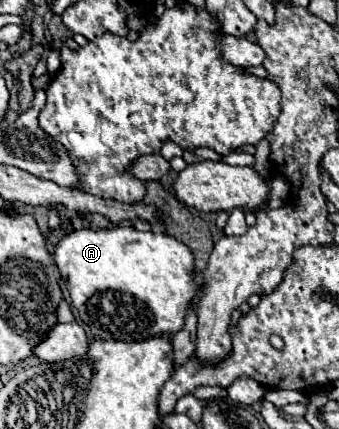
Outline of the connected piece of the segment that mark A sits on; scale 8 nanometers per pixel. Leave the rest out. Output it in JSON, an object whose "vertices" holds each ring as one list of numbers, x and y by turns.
{"vertices":[[127,225,113,229,77,229,59,239,53,251,55,265,67,283,71,307,99,339,143,341,155,335,173,335,183,327,185,309,193,303,197,283,193,255,181,241,161,231,137,231]]}

